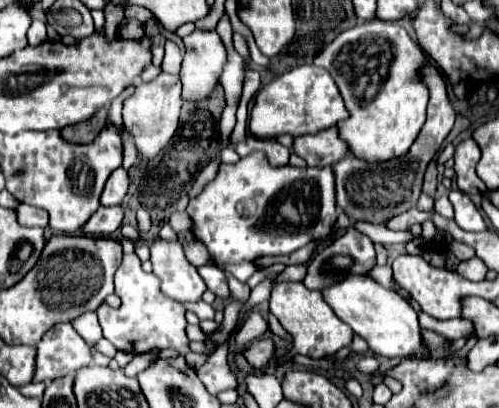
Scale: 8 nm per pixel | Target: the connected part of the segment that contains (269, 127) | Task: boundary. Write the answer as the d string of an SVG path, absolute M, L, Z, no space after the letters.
M301 65L273 79L257 93L249 117L249 129L259 139L273 139L283 133L299 137L329 129L347 117L349 113L343 105L343 97L327 69L315 65Z

